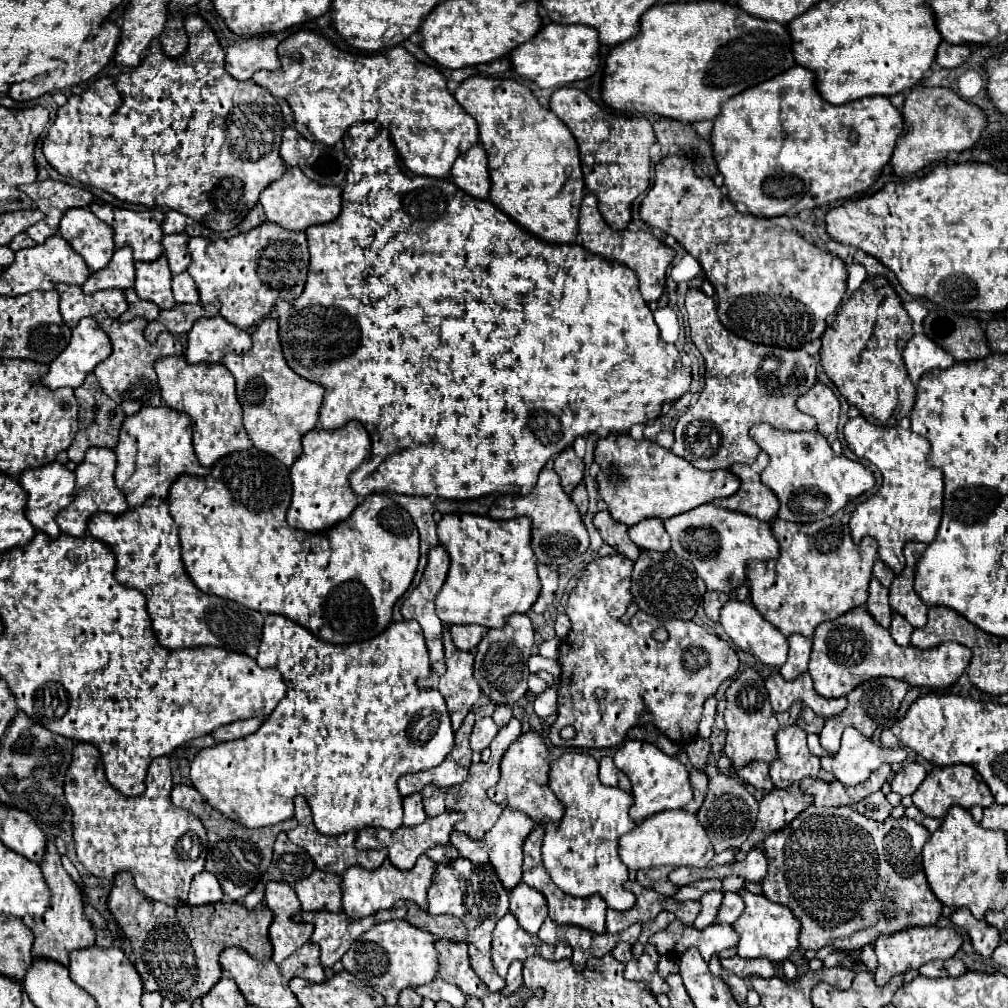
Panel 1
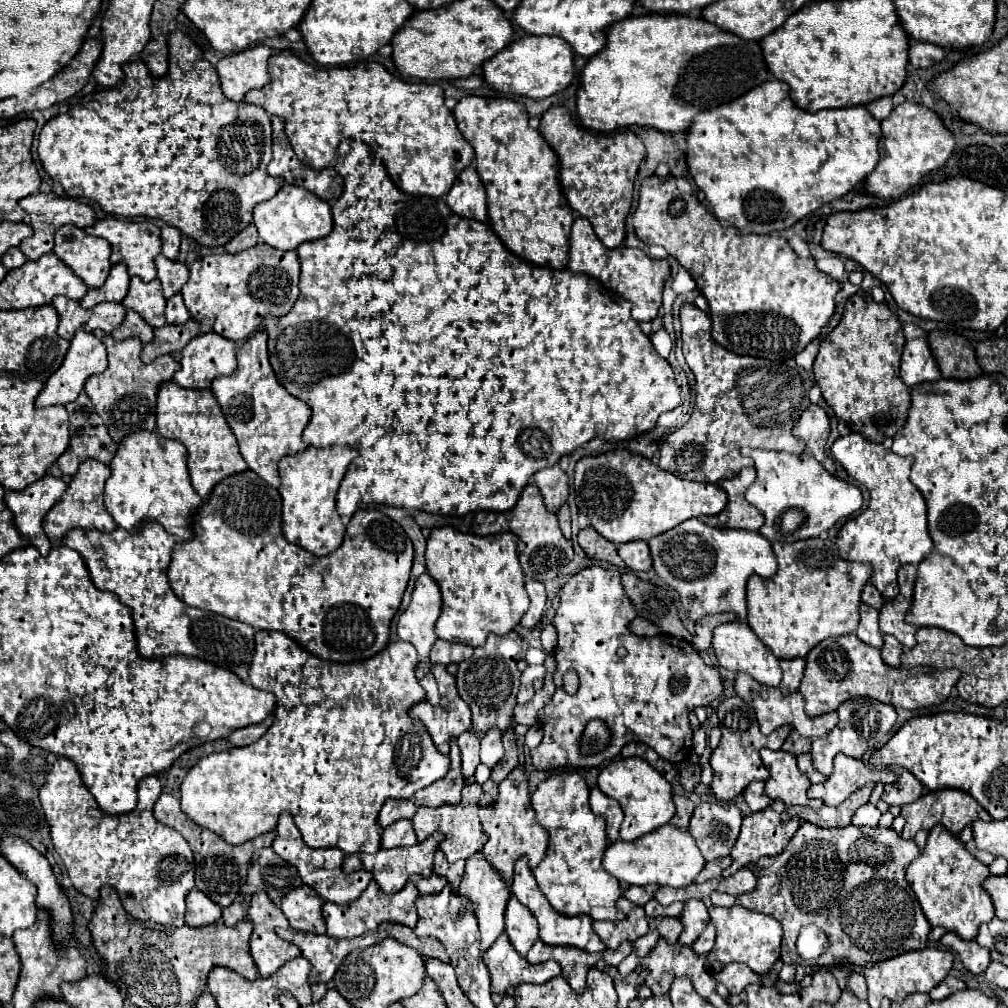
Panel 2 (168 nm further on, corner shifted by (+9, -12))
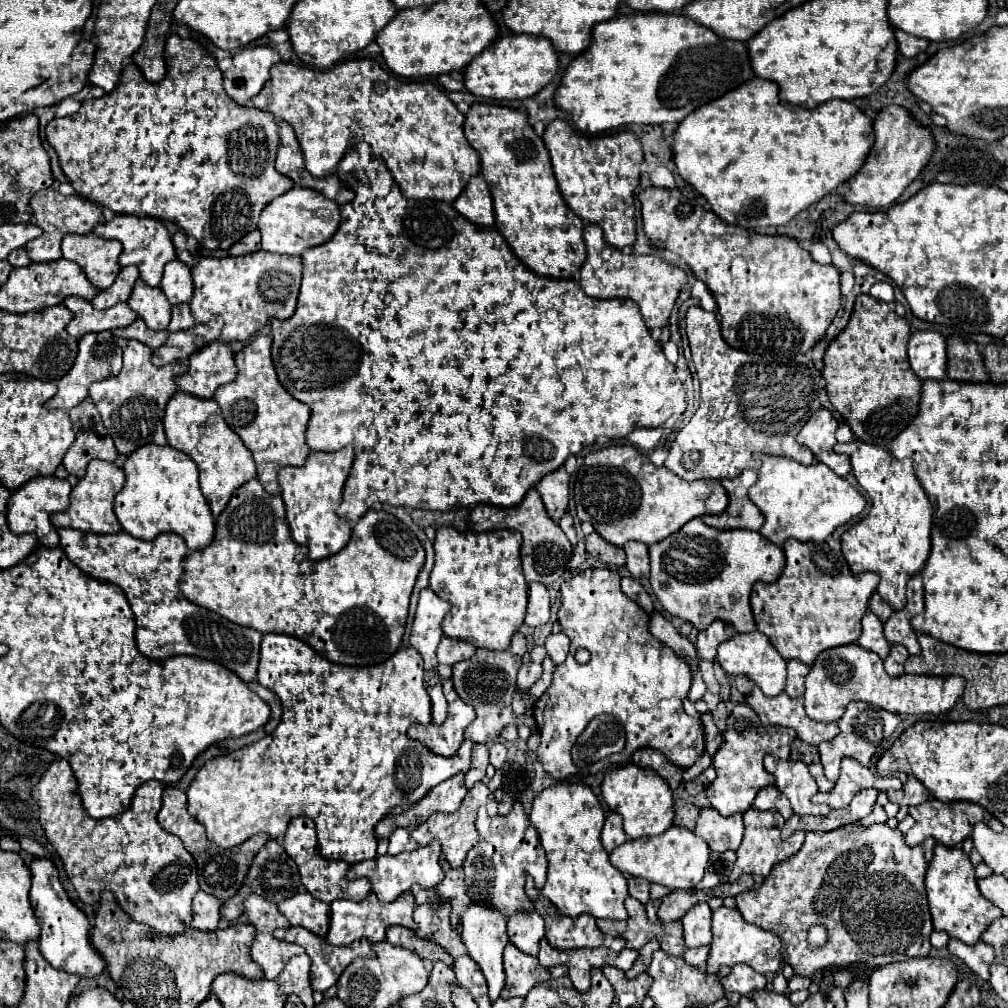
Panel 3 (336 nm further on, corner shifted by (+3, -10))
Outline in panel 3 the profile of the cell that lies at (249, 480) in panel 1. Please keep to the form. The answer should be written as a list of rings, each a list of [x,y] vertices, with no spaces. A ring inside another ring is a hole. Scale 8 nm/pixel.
[[[251,480],[247,484],[243,484],[231,498],[231,502],[227,504],[227,508],[221,512],[221,516],[217,518],[217,528],[215,528],[215,540],[211,542],[211,546],[203,548],[203,550],[195,550],[195,552],[189,552],[189,556],[185,558],[185,572],[181,574],[181,592],[191,600],[191,602],[197,602],[199,606],[207,608],[207,610],[213,610],[217,612],[219,616],[227,618],[229,622],[235,622],[239,626],[247,626],[247,628],[253,628],[253,630],[259,630],[261,634],[269,634],[269,632],[279,632],[279,634],[289,634],[289,636],[295,636],[295,638],[301,638],[303,642],[307,642],[319,656],[335,662],[335,664],[343,664],[343,666],[375,666],[375,664],[381,664],[385,662],[387,658],[391,658],[397,648],[401,646],[401,640],[403,640],[403,634],[405,634],[405,622],[407,622],[407,610],[409,610],[409,598],[411,598],[411,592],[413,592],[413,586],[415,586],[415,580],[417,580],[417,574],[419,570],[423,568],[425,564],[425,550],[421,546],[421,542],[417,540],[417,536],[409,530],[409,526],[405,526],[401,520],[397,520],[395,516],[383,512],[383,510],[369,510],[353,528],[353,536],[349,540],[349,544],[325,558],[325,560],[309,560],[307,558],[307,548],[295,544],[295,540],[291,538],[289,534],[289,524],[285,520],[285,506],[283,506],[283,500],[281,496],[273,496],[273,494],[267,494],[263,490],[263,486],[259,484],[259,480]]]

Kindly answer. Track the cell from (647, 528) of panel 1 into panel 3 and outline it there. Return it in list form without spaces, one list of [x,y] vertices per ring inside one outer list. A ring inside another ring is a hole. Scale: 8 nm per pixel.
[[[627,542],[627,570],[633,578],[649,578],[649,550],[643,542]]]

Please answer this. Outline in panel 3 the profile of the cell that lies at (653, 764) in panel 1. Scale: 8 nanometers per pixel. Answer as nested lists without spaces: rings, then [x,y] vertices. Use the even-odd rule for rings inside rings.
[[[635,764],[615,768],[605,774],[601,784],[601,794],[611,812],[623,816],[623,830],[629,838],[657,836],[663,834],[673,824],[673,796],[667,782],[649,768],[639,768]]]

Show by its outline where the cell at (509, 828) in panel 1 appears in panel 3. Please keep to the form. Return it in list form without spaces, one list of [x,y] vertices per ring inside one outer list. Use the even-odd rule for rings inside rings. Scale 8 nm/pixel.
[[[471,904],[467,908],[467,912],[463,912],[461,916],[461,938],[463,944],[467,948],[467,954],[479,964],[487,986],[489,986],[489,1000],[495,1002],[499,998],[499,992],[503,990],[503,982],[505,982],[505,972],[503,972],[503,948],[507,946],[509,938],[507,938],[507,928],[505,928],[507,920],[503,918],[501,912],[495,912],[487,906],[479,906],[479,904]]]

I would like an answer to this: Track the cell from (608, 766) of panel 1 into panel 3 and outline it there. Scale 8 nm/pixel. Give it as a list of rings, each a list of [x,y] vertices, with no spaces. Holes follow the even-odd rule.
[[[615,812],[607,814],[607,820],[605,820],[605,826],[603,826],[603,832],[601,832],[601,842],[603,842],[603,848],[607,852],[611,852],[613,848],[627,842],[627,834],[623,832],[621,822],[623,822],[623,818],[619,814],[615,814]]]

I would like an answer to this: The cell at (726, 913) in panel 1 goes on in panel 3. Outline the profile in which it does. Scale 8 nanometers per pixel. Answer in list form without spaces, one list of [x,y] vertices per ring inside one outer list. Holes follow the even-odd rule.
[[[709,946],[689,948],[689,950],[683,952],[683,960],[685,960],[689,966],[695,966],[695,968],[703,968],[705,962],[707,962],[707,956],[709,956]]]

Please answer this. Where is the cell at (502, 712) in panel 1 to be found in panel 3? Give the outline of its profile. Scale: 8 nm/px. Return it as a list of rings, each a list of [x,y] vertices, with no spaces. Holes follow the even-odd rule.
[[[493,742],[493,744],[489,746],[489,764],[491,764],[493,768],[499,770],[499,768],[505,764],[505,756],[507,756],[507,748],[505,748],[503,742]]]

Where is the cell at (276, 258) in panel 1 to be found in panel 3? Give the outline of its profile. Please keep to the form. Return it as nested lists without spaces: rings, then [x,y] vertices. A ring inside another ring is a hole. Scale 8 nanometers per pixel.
[[[263,250],[239,258],[199,258],[193,268],[193,284],[195,294],[189,306],[195,322],[205,324],[211,316],[223,316],[225,326],[221,338],[225,342],[247,340],[271,316],[279,320],[293,316],[301,284],[301,258],[267,254]]]

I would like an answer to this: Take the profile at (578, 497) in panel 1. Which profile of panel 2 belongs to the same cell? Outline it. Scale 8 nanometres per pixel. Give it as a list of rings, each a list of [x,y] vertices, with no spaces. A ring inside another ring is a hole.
[[[563,504],[557,512],[559,516],[559,524],[561,524],[561,530],[565,534],[565,538],[571,538],[571,512],[569,512],[569,504]]]

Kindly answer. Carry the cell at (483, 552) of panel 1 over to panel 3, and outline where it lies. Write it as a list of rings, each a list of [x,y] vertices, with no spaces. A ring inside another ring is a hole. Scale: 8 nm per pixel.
[[[437,528],[437,538],[435,538],[435,566],[429,578],[429,588],[441,598],[447,600],[451,604],[449,614],[443,618],[443,632],[455,640],[467,640],[477,648],[487,648],[487,650],[507,650],[511,636],[517,632],[517,628],[523,624],[525,618],[525,608],[527,608],[527,582],[523,578],[523,570],[521,570],[521,534],[513,532],[513,530],[491,530],[491,532],[457,532],[455,528]]]

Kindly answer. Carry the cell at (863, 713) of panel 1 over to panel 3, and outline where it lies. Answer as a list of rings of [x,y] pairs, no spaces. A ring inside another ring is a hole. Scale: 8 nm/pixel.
[[[851,702],[843,714],[843,718],[837,722],[841,734],[837,738],[833,738],[831,742],[823,742],[819,744],[819,754],[821,754],[821,764],[825,768],[825,776],[831,782],[837,782],[835,774],[839,772],[839,764],[843,758],[855,758],[859,760],[863,766],[867,766],[873,758],[873,754],[881,748],[881,744],[891,738],[893,730],[897,728],[897,724],[901,722],[901,718],[897,714],[891,714],[887,710],[881,710],[877,706],[871,706],[867,702]]]

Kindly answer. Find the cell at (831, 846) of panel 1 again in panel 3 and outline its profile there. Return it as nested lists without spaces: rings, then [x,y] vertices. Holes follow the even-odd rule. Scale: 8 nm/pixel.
[[[855,822],[825,834],[807,832],[805,842],[795,856],[777,864],[763,886],[737,894],[735,900],[741,916],[749,924],[779,936],[781,956],[793,972],[811,978],[815,972],[831,966],[845,968],[859,962],[867,968],[877,968],[907,958],[925,958],[931,950],[929,934],[933,932],[925,894],[925,872],[927,862],[923,858],[923,846],[909,848],[905,836],[887,824],[861,826]],[[813,924],[821,924],[827,930],[827,944],[821,948],[813,948],[807,942],[807,932]]]

